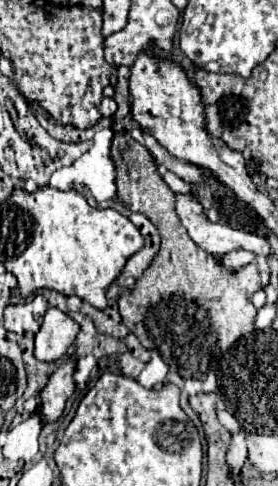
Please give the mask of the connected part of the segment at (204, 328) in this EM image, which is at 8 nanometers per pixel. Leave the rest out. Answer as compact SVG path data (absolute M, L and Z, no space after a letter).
M115 134L113 146L111 146L111 156L115 162L117 170L117 196L119 200L133 212L145 214L159 230L161 234L161 250L153 264L145 270L145 274L137 280L135 290L127 290L119 298L119 312L125 322L125 326L139 338L139 342L149 348L157 350L161 358L167 362L167 366L173 370L173 364L177 366L177 372L181 378L195 378L195 380L205 380L207 370L211 368L213 362L221 358L223 352L227 352L241 336L249 334L255 330L255 316L257 308L251 302L251 296L261 290L261 280L259 280L259 270L257 264L247 264L239 272L227 272L219 260L199 248L183 228L177 212L175 212L175 194L171 188L163 182L163 178L157 172L157 166L153 162L153 198L151 190L147 186L147 174L151 168L151 154L145 146L141 146L137 140L131 138L131 134Z

